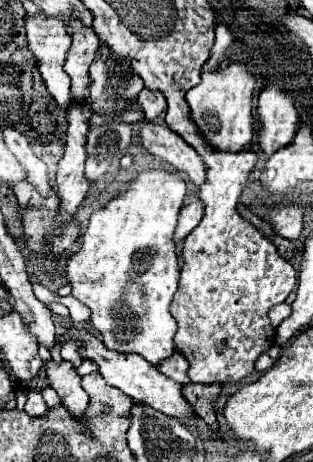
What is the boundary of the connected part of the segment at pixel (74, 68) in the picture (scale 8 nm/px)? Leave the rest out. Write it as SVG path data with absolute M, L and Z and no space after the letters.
M77 22L71 24L71 32L73 32L73 44L67 52L65 72L71 78L71 94L77 100L77 104L89 106L87 100L87 92L91 86L89 66L95 60L95 52L101 46L101 40L95 36L91 28L85 28Z

